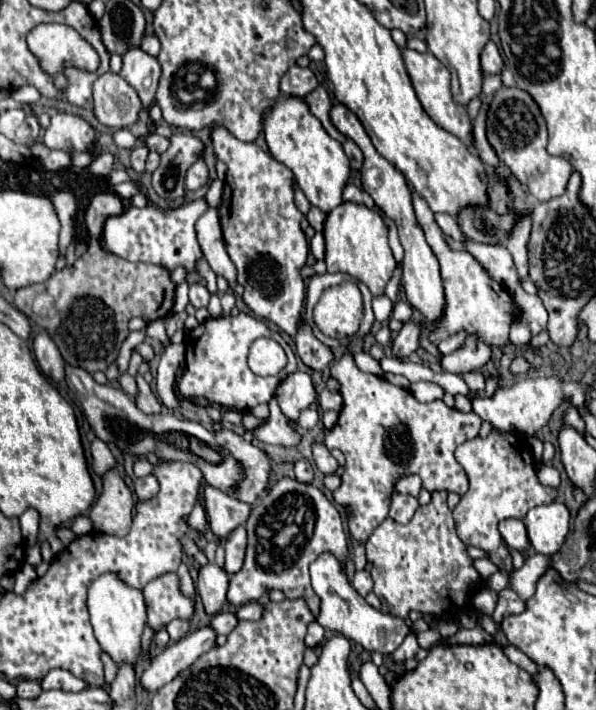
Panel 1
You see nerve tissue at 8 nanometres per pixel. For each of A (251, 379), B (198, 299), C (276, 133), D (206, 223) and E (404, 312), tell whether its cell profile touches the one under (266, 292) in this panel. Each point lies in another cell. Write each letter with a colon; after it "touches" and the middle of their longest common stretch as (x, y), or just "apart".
A: touches (262, 318)
B: apart
C: touches (284, 165)
D: touches (225, 248)
E: apart

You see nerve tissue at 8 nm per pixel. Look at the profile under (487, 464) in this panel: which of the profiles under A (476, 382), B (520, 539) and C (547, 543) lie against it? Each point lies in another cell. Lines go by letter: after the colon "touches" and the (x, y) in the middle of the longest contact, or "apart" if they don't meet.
A: apart
B: touches (498, 529)
C: touches (537, 506)

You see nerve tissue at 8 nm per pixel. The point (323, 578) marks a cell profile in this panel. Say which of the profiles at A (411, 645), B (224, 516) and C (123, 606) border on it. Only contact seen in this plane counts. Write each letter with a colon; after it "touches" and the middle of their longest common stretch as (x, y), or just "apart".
A: touches (400, 643)
B: apart
C: apart

